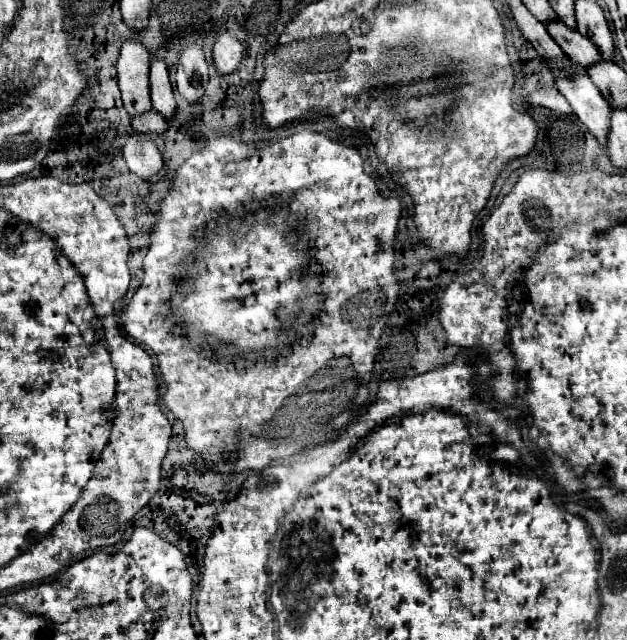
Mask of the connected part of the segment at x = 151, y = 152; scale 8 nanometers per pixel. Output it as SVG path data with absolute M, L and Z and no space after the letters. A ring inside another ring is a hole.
M148 137L130 139L122 153L124 153L124 159L128 163L128 169L146 181L152 179L164 167L164 161L162 161L158 147Z

